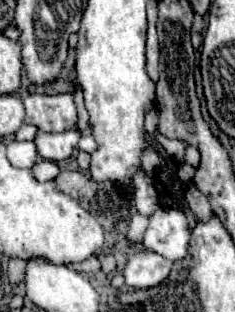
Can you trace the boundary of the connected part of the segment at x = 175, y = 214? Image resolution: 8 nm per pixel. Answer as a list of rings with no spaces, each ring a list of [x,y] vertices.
[[[159,208],[147,226],[143,244],[145,248],[165,256],[171,262],[183,260],[189,250],[191,224],[183,210]]]

